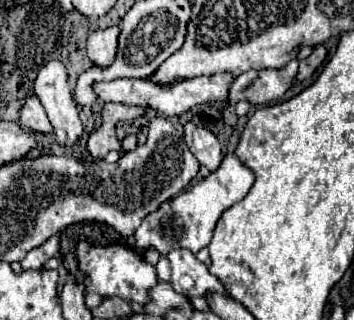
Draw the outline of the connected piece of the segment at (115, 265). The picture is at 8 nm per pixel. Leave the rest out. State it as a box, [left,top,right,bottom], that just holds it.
[75,242,157,302]

